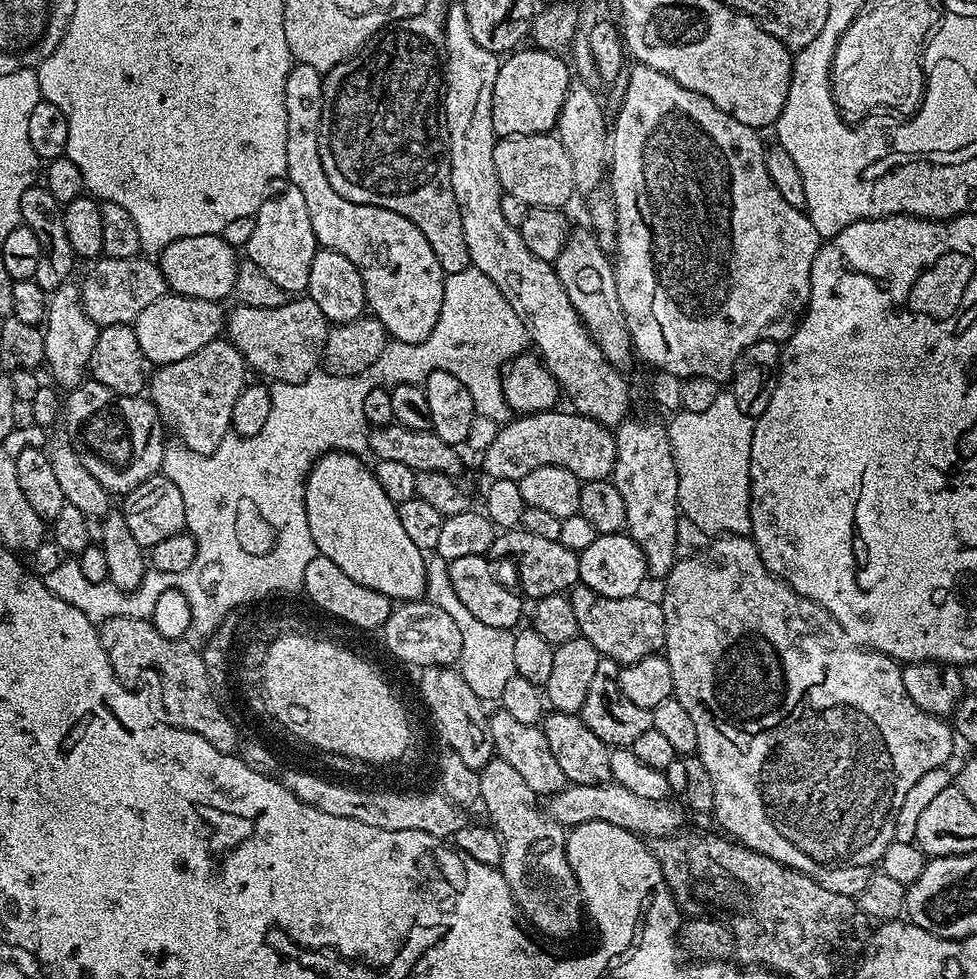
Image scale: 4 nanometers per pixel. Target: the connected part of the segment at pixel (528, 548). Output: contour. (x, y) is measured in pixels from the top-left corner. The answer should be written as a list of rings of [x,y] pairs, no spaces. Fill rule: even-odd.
[[[504,530],[497,535],[491,555],[512,556],[516,576],[520,579],[519,591],[532,602],[544,596],[567,593],[580,583],[580,557],[574,550],[566,550],[559,540],[550,541],[523,530]]]

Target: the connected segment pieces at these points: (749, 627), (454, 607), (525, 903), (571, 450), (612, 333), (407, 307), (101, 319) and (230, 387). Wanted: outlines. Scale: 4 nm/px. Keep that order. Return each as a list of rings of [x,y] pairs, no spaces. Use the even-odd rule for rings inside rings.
[[[725,534],[713,539],[711,543],[712,545],[701,556],[688,556],[685,560],[684,557],[677,559],[676,565],[669,570],[667,576],[663,577],[664,597],[659,597],[658,603],[660,609],[664,611],[664,617],[666,618],[666,634],[664,635],[662,652],[670,662],[670,674],[674,674],[674,698],[678,702],[682,702],[682,707],[686,709],[686,714],[690,714],[690,719],[694,721],[694,730],[698,730],[698,746],[696,747],[695,755],[699,756],[702,766],[706,766],[710,779],[714,781],[714,806],[712,807],[714,817],[716,816],[717,822],[725,828],[721,829],[731,839],[743,844],[746,848],[753,848],[756,852],[761,852],[763,856],[774,858],[779,864],[784,864],[788,868],[795,870],[795,872],[815,874],[821,868],[835,868],[837,864],[845,864],[846,866],[875,865],[882,858],[886,846],[890,846],[896,838],[894,822],[898,814],[898,806],[902,806],[902,798],[906,798],[906,790],[910,790],[910,786],[914,786],[914,782],[918,782],[918,778],[922,778],[922,774],[926,774],[926,770],[943,768],[949,763],[947,760],[952,756],[952,740],[954,741],[953,729],[949,725],[947,728],[944,725],[947,723],[941,717],[926,714],[926,710],[914,706],[914,698],[910,698],[910,694],[906,694],[906,686],[902,682],[902,674],[900,673],[901,665],[897,661],[886,654],[876,652],[873,648],[863,648],[861,644],[855,644],[850,638],[850,634],[846,630],[842,630],[842,626],[822,605],[811,600],[809,596],[798,594],[779,576],[774,575],[762,562],[760,552],[751,538]]]
[[[433,555],[426,563],[426,599],[438,610],[446,610],[450,618],[454,618],[458,630],[462,630],[462,650],[458,661],[458,671],[462,678],[466,680],[467,686],[474,690],[474,694],[483,702],[499,701],[502,689],[506,687],[506,682],[516,675],[514,670],[514,638],[516,632],[499,628],[498,626],[485,626],[483,622],[478,622],[466,606],[462,606],[458,594],[454,594],[454,586],[450,586],[450,574],[448,573],[448,561],[441,556]]]
[[[493,758],[479,773],[479,803],[484,804],[488,811],[487,819],[502,842],[500,873],[506,878],[523,919],[528,919],[538,931],[556,940],[568,940],[578,935],[584,920],[586,924],[586,909],[580,883],[568,861],[564,825],[558,823],[543,807],[536,808],[538,796],[526,786],[525,779],[508,762]]]
[[[560,411],[530,412],[509,419],[499,429],[494,442],[482,453],[488,478],[518,482],[526,478],[530,470],[538,470],[538,466],[562,466],[581,482],[609,479],[616,461],[615,431],[588,416]]]
[[[591,231],[571,233],[570,239],[554,262],[558,282],[570,298],[574,310],[587,328],[592,341],[602,350],[602,354],[621,370],[628,370],[634,361],[634,349],[626,318],[622,314],[622,302],[618,302],[616,270],[609,253],[601,248],[599,240]]]
[[[293,63],[286,78],[287,183],[302,190],[302,198],[306,198],[306,211],[310,213],[317,245],[346,254],[358,274],[362,274],[367,311],[382,322],[391,339],[417,344],[430,338],[430,330],[438,322],[446,274],[438,258],[434,258],[430,242],[414,222],[402,214],[394,214],[394,210],[350,202],[330,186],[318,154],[323,85],[323,75],[314,66]]]
[[[143,255],[130,258],[100,258],[89,268],[92,269],[85,274],[84,280],[79,281],[80,305],[101,328],[109,328],[111,324],[131,325],[138,318],[138,314],[146,306],[150,306],[150,302],[158,302],[158,298],[167,296],[170,292],[159,263]]]
[[[217,338],[211,340],[202,350],[194,350],[186,358],[178,362],[161,364],[151,373],[146,385],[147,395],[150,397],[159,423],[165,429],[172,432],[179,443],[185,444],[190,450],[198,454],[208,456],[223,442],[225,436],[229,435],[232,427],[232,414],[234,412],[234,402],[238,402],[238,394],[246,387],[244,375],[249,374],[250,368],[245,363],[243,355],[235,348],[227,338]]]

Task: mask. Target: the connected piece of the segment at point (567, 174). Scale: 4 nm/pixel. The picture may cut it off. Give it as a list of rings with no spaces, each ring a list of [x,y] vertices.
[[[505,136],[497,139],[494,146],[494,170],[498,170],[500,186],[504,192],[522,198],[533,208],[565,207],[571,196],[574,196],[574,166],[570,166],[570,154],[562,146],[559,136]]]

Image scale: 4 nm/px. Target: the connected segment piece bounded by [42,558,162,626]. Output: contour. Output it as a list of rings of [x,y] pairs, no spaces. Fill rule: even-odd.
[[[67,558],[42,579],[50,594],[54,594],[54,598],[62,598],[62,602],[70,602],[74,610],[82,610],[82,614],[86,614],[86,618],[90,618],[90,622],[97,626],[103,624],[110,616],[151,617],[153,603],[162,588],[162,584],[159,584],[159,580],[162,580],[161,573],[155,570],[149,571],[141,580],[139,588],[130,593],[120,591],[108,580],[90,582],[82,574],[79,559],[76,558]]]

